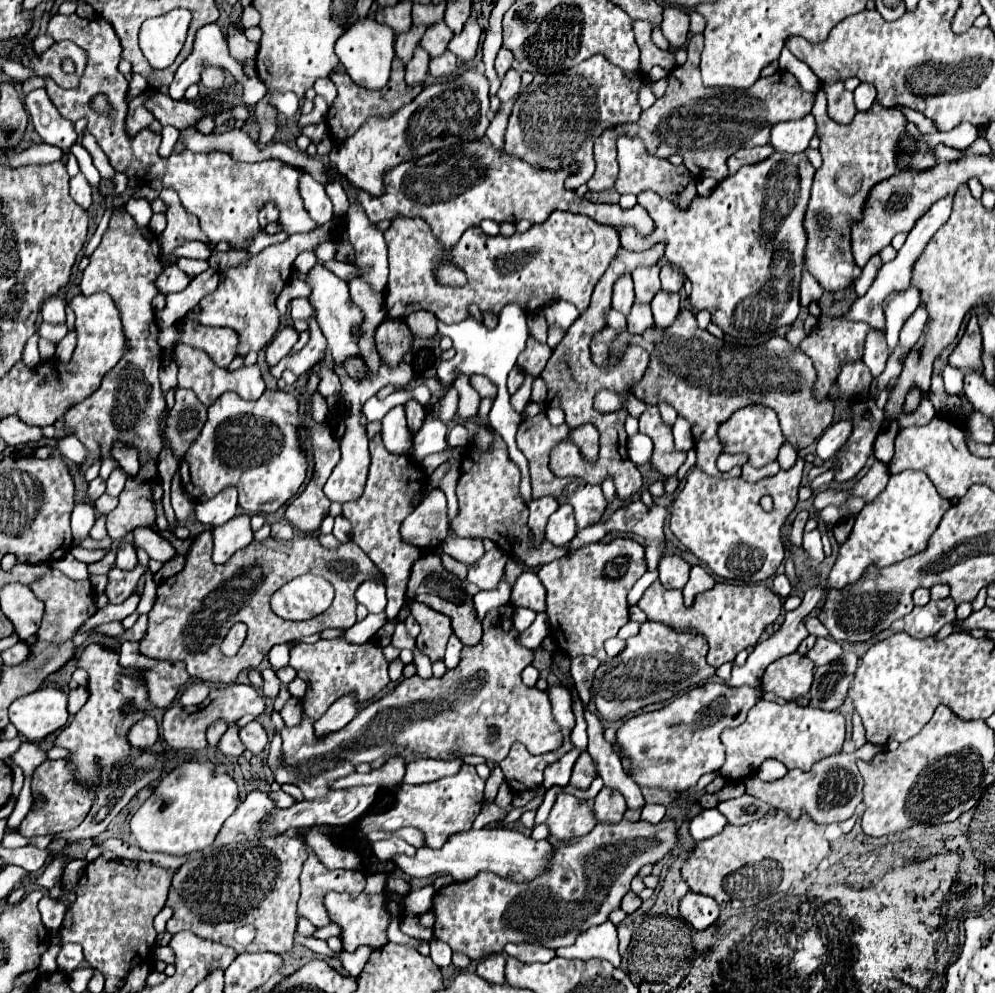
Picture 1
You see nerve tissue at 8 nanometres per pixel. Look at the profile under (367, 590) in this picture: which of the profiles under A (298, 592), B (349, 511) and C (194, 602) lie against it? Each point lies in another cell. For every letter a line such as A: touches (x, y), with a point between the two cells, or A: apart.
A: apart
B: touches (385, 595)
C: touches (360, 584)

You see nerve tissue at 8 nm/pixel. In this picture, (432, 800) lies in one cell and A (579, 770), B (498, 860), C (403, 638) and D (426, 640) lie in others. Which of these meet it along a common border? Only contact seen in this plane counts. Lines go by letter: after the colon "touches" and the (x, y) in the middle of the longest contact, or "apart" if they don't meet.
A: apart
B: touches (447, 839)
C: apart
D: apart

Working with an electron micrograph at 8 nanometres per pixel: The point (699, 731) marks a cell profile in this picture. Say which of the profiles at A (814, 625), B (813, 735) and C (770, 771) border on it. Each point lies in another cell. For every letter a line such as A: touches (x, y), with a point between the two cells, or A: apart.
A: apart
B: touches (732, 727)
C: apart

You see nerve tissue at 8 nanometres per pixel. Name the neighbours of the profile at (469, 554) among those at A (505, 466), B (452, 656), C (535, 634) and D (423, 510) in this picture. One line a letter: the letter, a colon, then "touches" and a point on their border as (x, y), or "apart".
A: touches (466, 537)
B: apart
C: apart
D: touches (443, 539)

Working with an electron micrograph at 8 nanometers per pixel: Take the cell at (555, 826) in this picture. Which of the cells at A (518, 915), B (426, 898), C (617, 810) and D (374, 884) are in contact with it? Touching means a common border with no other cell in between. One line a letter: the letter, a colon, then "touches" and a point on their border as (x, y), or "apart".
A: touches (588, 832)
B: apart
C: touches (593, 814)
D: apart

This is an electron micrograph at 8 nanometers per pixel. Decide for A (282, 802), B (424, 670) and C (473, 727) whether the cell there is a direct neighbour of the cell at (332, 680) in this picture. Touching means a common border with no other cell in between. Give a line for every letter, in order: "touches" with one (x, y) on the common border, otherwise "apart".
A: apart
B: apart
C: touches (309, 717)

